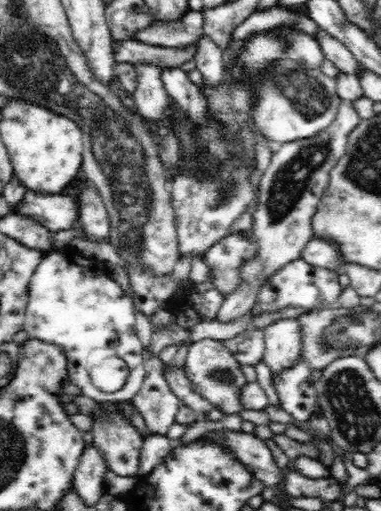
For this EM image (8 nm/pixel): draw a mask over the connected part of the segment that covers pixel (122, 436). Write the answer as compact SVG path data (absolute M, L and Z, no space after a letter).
M84 395L75 396L72 403L79 407L81 414L92 418L93 442L100 447L101 453L104 454L109 471L118 476L136 476L140 458L139 450L142 447L144 436L136 430L131 421L125 419L125 415L121 415L119 411L101 409L101 404Z

